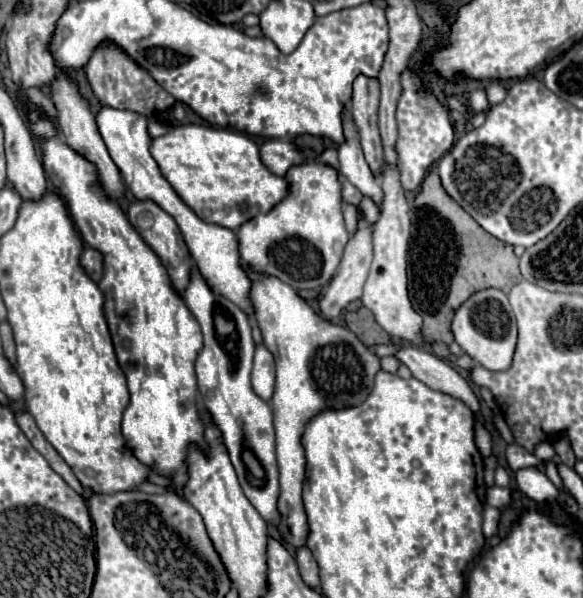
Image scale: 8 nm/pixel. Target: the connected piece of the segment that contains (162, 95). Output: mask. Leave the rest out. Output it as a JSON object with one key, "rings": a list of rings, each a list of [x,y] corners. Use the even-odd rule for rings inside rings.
{"rings":[[[107,42],[107,44],[101,44],[95,48],[93,56],[89,58],[89,64],[85,66],[85,72],[87,72],[87,80],[91,84],[91,90],[101,106],[131,110],[131,112],[139,112],[143,116],[155,116],[159,112],[169,110],[175,104],[175,98],[169,92],[165,92],[153,80],[153,76],[149,76],[149,72],[145,68],[141,68],[135,60],[131,60],[125,54],[125,50],[113,42]]]}

